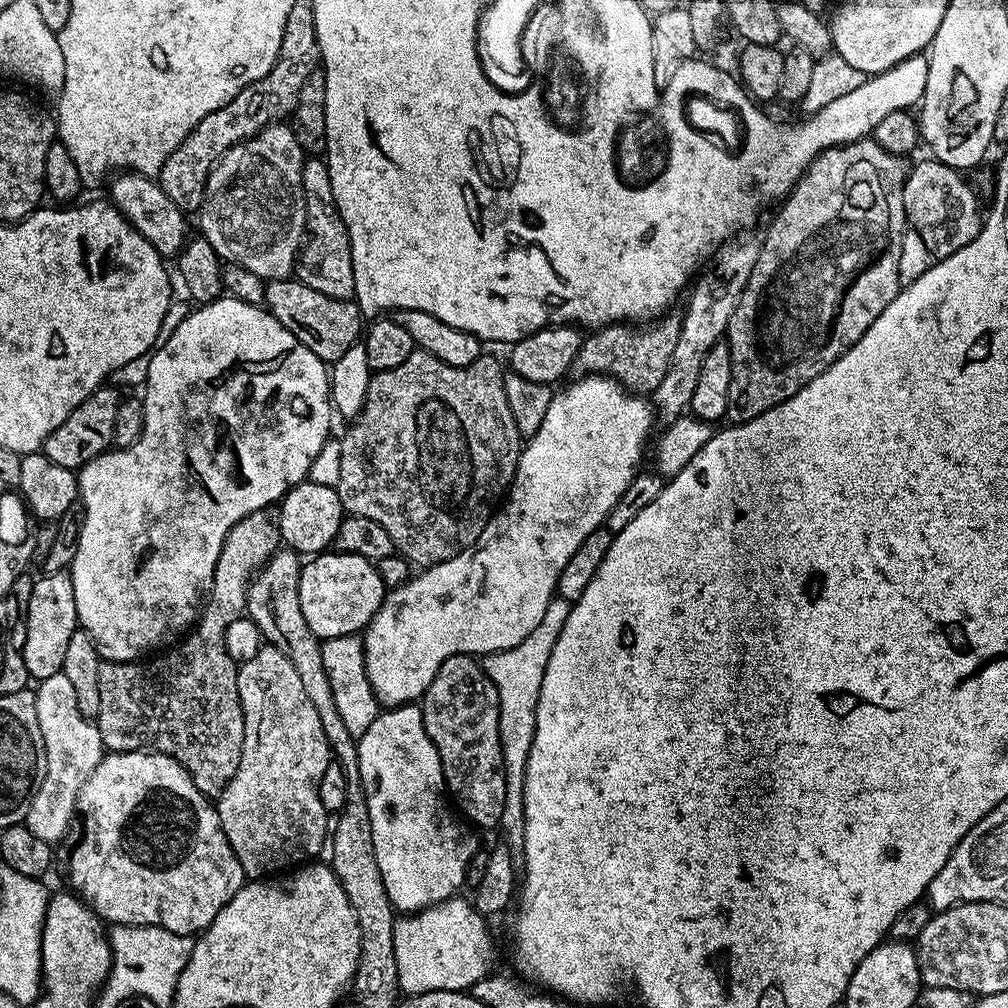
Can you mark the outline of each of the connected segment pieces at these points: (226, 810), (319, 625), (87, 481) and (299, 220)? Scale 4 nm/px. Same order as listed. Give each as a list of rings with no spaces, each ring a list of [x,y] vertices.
[[[271,646],[260,648],[254,658],[237,667],[236,677],[244,715],[242,758],[238,770],[234,770],[234,778],[230,778],[215,801],[216,813],[245,877],[268,878],[319,857],[316,855],[323,848],[325,851],[330,836],[330,813],[322,806],[322,798],[318,798],[318,782],[322,782],[322,774],[326,774],[330,749],[318,710],[314,710],[310,698],[306,698],[298,670],[294,670],[282,650]]]
[[[335,550],[321,552],[311,557],[300,570],[298,598],[302,602],[302,614],[306,617],[306,626],[310,626],[312,633],[319,636],[321,641],[335,636],[351,636],[367,628],[374,614],[380,609],[385,595],[386,589],[375,563],[358,554],[346,554]]]
[[[230,294],[221,295],[220,299],[211,300],[210,303],[189,311],[182,326],[178,326],[178,330],[170,334],[168,341],[151,353],[151,357],[148,382],[142,388],[144,425],[140,437],[130,446],[116,446],[95,456],[78,472],[78,500],[82,505],[82,519],[78,550],[70,569],[74,582],[74,606],[79,627],[92,636],[100,659],[104,662],[139,661],[143,652],[152,652],[155,648],[162,647],[167,640],[175,641],[183,637],[199,621],[212,587],[218,554],[222,550],[226,534],[242,518],[263,512],[283,500],[295,484],[307,477],[316,452],[322,450],[322,446],[330,438],[331,432],[328,431],[332,428],[332,416],[334,417],[332,398],[329,395],[330,372],[325,361],[320,360],[314,350],[302,346],[302,342],[298,342],[298,338],[294,338],[294,334],[290,334],[290,330],[286,330],[282,322],[274,319],[267,308],[235,300]]]
[[[284,122],[267,124],[258,134],[254,134],[249,140],[243,140],[241,144],[235,144],[230,150],[226,150],[226,154],[220,156],[220,161],[212,167],[208,175],[204,197],[198,209],[198,217],[200,216],[199,231],[210,242],[210,246],[214,246],[214,250],[221,261],[237,264],[238,266],[246,266],[246,270],[258,274],[265,282],[270,280],[287,280],[293,275],[296,267],[296,257],[300,254],[300,245],[306,239],[304,227],[306,226],[308,215],[306,214],[306,198],[302,190],[302,170],[304,169],[305,159],[306,153],[298,146],[298,138],[292,132],[291,127]]]

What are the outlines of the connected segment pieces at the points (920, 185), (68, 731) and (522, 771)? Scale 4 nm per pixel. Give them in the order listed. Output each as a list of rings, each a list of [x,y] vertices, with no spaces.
[[[935,158],[913,163],[902,190],[902,206],[907,227],[922,238],[926,250],[936,260],[944,260],[950,254],[962,250],[980,233],[982,208],[977,189],[973,187],[963,171],[952,168]]]
[[[63,670],[39,681],[34,691],[38,726],[46,746],[46,778],[42,778],[42,786],[38,794],[34,794],[34,802],[30,802],[26,823],[30,830],[34,830],[34,834],[38,834],[38,838],[57,842],[67,834],[71,824],[73,827],[80,791],[86,786],[90,774],[94,774],[98,762],[106,755],[106,749],[100,737],[100,729],[91,719],[85,718],[82,710],[78,710],[74,686]]]
[[[553,598],[542,614],[542,622],[530,630],[530,634],[518,646],[501,652],[489,652],[483,657],[485,674],[494,682],[500,703],[500,741],[506,774],[506,806],[502,810],[499,831],[509,848],[520,850],[524,847],[524,783],[526,782],[526,758],[530,758],[530,746],[534,742],[534,726],[538,698],[542,690],[542,678],[546,674],[546,662],[554,654],[554,642],[566,626],[572,604],[567,600]]]

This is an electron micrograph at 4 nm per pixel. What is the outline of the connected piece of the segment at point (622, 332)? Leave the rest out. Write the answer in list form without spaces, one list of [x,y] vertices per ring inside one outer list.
[[[665,314],[639,326],[632,322],[621,322],[589,331],[581,339],[575,371],[614,378],[633,394],[655,392],[658,382],[666,378],[666,370],[670,370],[670,357],[674,354],[674,345],[678,343],[681,317],[672,315]]]

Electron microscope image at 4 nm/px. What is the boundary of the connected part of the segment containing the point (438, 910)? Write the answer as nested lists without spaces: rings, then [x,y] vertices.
[[[457,894],[448,900],[438,902],[421,912],[404,914],[394,926],[394,962],[398,966],[400,991],[405,997],[426,994],[427,992],[468,992],[474,982],[493,971],[492,959],[496,952],[492,949],[492,936],[488,933],[485,917],[476,911],[471,899],[463,900]]]

